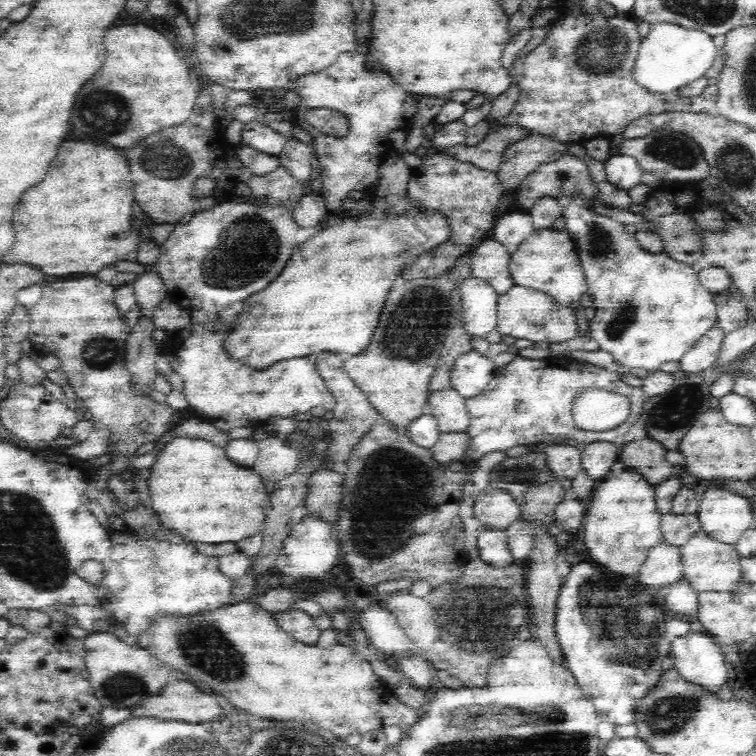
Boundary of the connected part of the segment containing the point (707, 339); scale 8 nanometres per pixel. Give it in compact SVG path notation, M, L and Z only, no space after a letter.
M714 326L680 358L679 371L686 376L695 376L707 368L715 367L724 336L724 332Z

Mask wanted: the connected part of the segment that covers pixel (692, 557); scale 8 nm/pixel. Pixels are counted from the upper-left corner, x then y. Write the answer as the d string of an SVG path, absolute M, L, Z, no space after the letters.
M700 531L679 547L682 563L682 580L685 580L694 593L730 592L742 582L741 556L735 545L724 544Z

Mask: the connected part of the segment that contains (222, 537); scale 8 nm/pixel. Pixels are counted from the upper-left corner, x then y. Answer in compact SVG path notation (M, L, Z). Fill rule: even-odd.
M176 436L156 452L156 460L148 471L147 484L151 509L156 513L162 527L174 530L184 540L188 540L188 543L238 542L254 536L258 524L262 524L264 520L262 516L264 492L262 492L260 478L252 470L242 470L234 466L226 458L225 449L211 441Z

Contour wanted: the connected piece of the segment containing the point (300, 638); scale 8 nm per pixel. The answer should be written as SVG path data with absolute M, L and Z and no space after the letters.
M292 605L285 611L274 613L282 629L290 633L298 642L314 646L322 636L322 628L304 608Z

